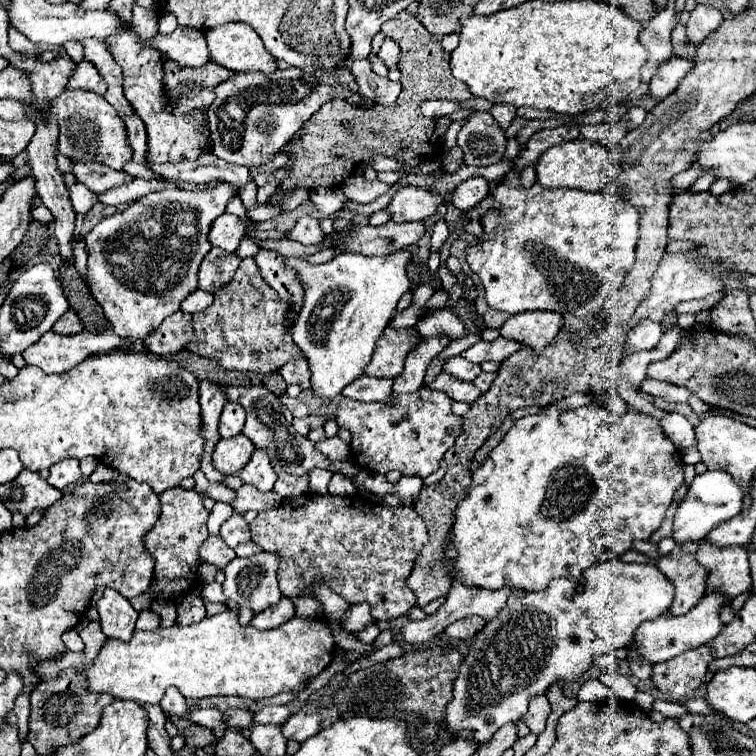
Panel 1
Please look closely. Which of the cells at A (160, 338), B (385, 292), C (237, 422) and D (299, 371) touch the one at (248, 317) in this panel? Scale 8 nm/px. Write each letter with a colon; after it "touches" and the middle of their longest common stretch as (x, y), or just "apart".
A: touches (194, 330)
B: touches (293, 341)
C: apart
D: touches (289, 359)

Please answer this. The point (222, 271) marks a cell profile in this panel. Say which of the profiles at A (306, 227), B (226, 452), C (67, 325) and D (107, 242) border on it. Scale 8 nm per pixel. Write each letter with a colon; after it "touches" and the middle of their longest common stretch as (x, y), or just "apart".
A: apart
B: apart
C: apart
D: touches (199, 267)

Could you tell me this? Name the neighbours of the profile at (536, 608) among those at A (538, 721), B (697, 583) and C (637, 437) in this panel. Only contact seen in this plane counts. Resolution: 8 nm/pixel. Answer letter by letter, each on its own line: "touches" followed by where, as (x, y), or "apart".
A: touches (529, 701)
B: touches (671, 582)
C: touches (571, 578)

